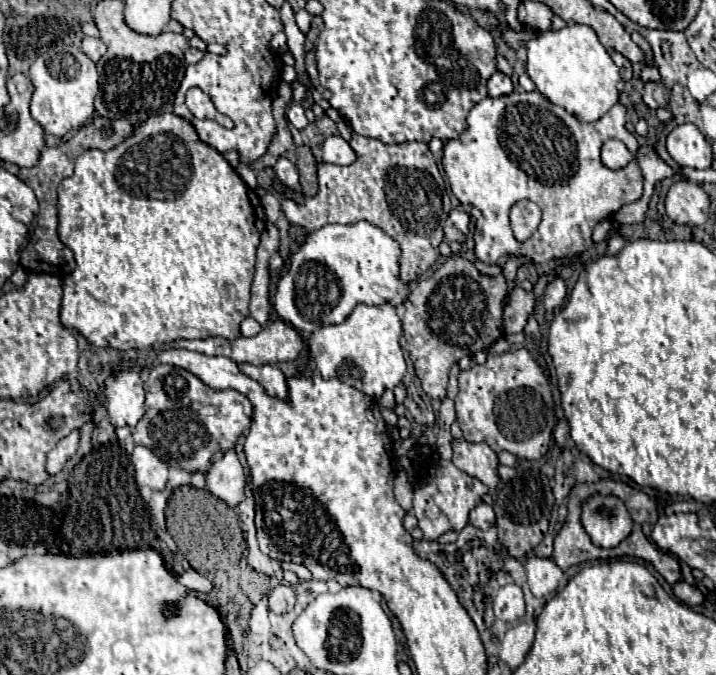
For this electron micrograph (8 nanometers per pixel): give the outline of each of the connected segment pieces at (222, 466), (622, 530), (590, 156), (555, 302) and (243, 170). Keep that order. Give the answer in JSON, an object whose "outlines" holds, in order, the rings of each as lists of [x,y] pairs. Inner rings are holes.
{"outlines":[[[[234,449],[226,451],[226,455],[210,467],[206,479],[208,479],[208,491],[220,497],[230,507],[238,507],[244,501],[246,473]]],[[[594,495],[582,505],[582,525],[592,543],[612,549],[632,531],[632,519],[618,497]]],[[[514,91],[506,97],[486,97],[476,103],[468,113],[468,129],[458,139],[448,139],[444,143],[442,157],[442,167],[452,193],[476,219],[476,257],[488,265],[498,263],[502,255],[526,255],[532,259],[532,263],[546,263],[550,259],[564,259],[590,249],[594,225],[614,217],[622,205],[638,201],[642,197],[644,185],[644,177],[636,159],[618,171],[608,169],[600,161],[600,149],[608,139],[622,141],[630,153],[636,153],[638,149],[636,137],[626,129],[626,107],[620,103],[616,103],[594,123],[580,123],[562,107],[550,103],[540,91]],[[520,199],[534,201],[542,209],[542,221],[536,233],[524,243],[516,241],[508,219],[512,205]]],[[[556,277],[552,283],[548,283],[546,291],[544,291],[544,297],[542,297],[542,303],[546,307],[546,311],[554,311],[558,309],[566,299],[566,285],[564,285],[564,279],[562,277]]],[[[240,163],[238,167],[236,167],[236,171],[238,171],[238,175],[242,177],[242,181],[248,185],[248,187],[256,187],[256,171],[248,165],[248,163]]]]}

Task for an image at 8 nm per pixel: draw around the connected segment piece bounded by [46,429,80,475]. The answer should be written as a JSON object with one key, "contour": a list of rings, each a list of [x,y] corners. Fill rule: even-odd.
{"contour":[[[74,429],[74,433],[70,433],[68,437],[64,437],[64,439],[48,453],[46,469],[48,469],[50,475],[56,475],[56,473],[64,467],[64,463],[76,453],[78,441],[80,441],[80,431]]]}

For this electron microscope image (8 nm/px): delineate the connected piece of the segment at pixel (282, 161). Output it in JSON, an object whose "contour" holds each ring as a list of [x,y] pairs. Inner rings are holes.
{"contour":[[[280,157],[280,159],[276,161],[274,173],[276,173],[276,177],[278,177],[284,185],[288,185],[288,187],[296,187],[296,185],[298,185],[298,169],[296,169],[296,165],[290,163],[286,157]]]}

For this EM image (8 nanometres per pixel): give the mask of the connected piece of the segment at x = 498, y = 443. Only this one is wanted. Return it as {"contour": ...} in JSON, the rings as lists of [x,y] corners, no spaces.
{"contour":[[[516,349],[504,355],[488,355],[488,361],[484,365],[474,365],[468,371],[460,371],[458,383],[460,383],[460,393],[454,401],[456,401],[458,425],[466,441],[488,443],[494,451],[508,451],[518,459],[540,459],[546,455],[550,447],[552,427],[556,425],[554,403],[548,379],[544,377],[540,365],[526,349]]]}

